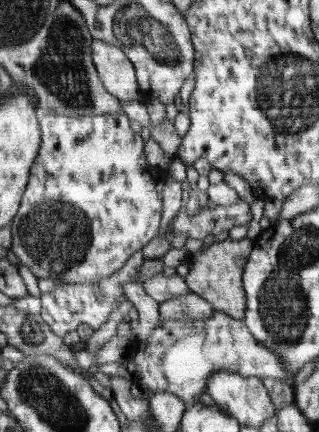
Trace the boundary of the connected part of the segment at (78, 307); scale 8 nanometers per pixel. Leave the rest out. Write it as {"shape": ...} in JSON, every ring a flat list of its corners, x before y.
{"shape":[[139,249,137,253,123,265,119,272,113,273,111,277,97,281,97,283,89,284,69,284,67,282,55,285,55,289,41,295,41,311,40,314,43,321,49,325,51,331,59,337,65,337,71,331,75,331,81,323,87,323,93,330,99,329,103,323,107,322,111,312,126,299,123,284,129,281,140,281,139,270,143,264,143,249]]}

